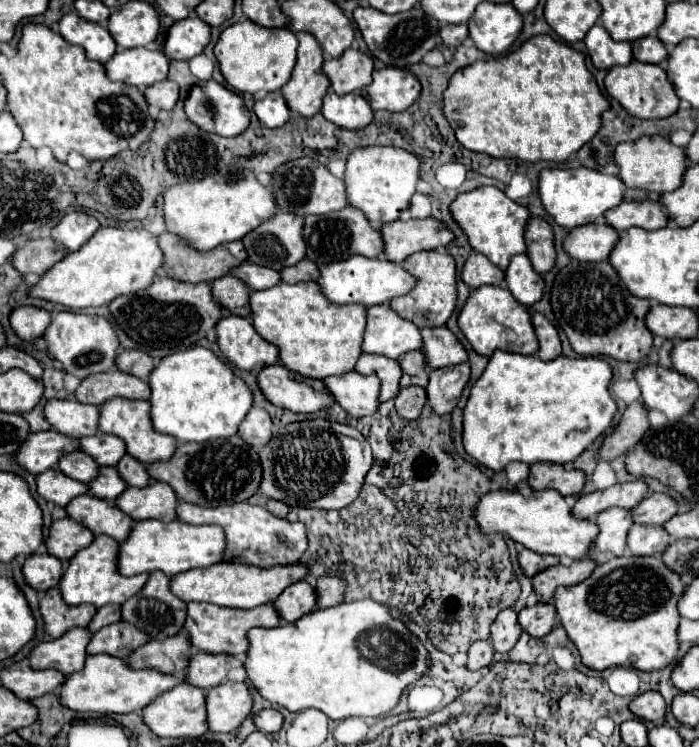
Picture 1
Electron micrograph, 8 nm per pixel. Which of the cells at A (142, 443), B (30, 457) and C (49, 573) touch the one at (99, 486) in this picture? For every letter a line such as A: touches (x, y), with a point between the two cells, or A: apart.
A: apart
B: apart
C: apart

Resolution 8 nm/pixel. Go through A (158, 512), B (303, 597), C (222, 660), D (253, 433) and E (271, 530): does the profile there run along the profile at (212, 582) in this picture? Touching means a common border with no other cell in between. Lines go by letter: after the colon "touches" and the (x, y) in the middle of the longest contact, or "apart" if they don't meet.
A: apart
B: touches (286, 587)
C: apart
D: apart
E: touches (258, 565)

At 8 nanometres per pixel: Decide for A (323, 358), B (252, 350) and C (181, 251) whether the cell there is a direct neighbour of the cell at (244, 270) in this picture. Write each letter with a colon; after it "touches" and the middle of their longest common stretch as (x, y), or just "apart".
A: touches (267, 288)
B: apart
C: touches (238, 265)

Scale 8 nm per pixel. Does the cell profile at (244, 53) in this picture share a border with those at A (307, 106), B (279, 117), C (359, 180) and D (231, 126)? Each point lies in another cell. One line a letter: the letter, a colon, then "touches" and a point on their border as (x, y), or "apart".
A: touches (295, 60)
B: touches (270, 91)
C: apart
D: touches (233, 90)

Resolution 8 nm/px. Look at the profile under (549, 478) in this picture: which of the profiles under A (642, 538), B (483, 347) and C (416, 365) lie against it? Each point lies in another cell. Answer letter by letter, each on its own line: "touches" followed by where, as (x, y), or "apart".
A: apart
B: apart
C: apart

